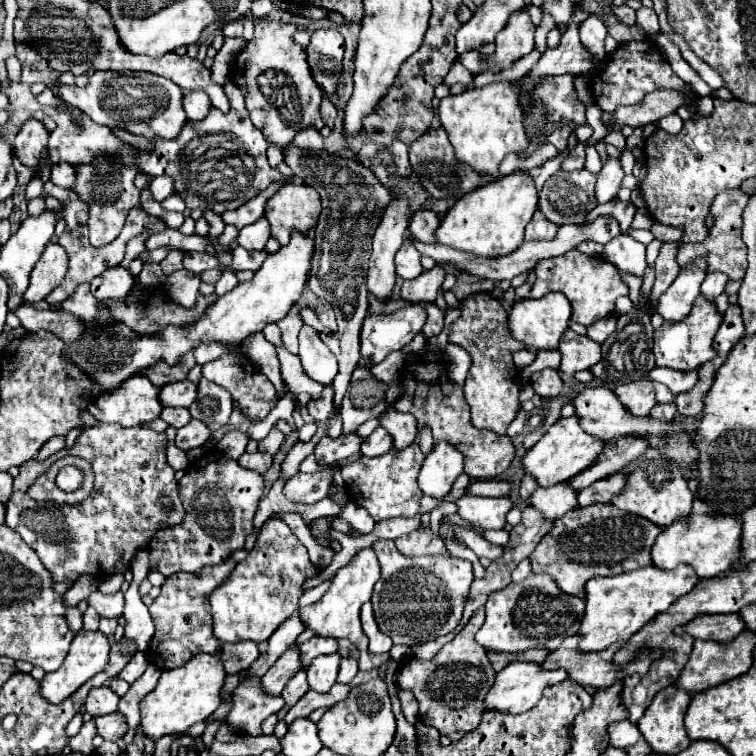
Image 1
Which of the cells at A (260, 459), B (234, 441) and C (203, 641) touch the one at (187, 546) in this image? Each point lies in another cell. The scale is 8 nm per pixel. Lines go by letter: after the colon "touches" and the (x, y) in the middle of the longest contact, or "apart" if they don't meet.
A: touches (248, 469)
B: touches (226, 455)
C: touches (182, 571)

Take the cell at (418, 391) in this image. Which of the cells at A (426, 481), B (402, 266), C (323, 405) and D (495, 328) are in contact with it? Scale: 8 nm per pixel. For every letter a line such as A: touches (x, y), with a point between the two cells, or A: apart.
A: touches (455, 449)
B: apart
C: apart
D: touches (471, 420)

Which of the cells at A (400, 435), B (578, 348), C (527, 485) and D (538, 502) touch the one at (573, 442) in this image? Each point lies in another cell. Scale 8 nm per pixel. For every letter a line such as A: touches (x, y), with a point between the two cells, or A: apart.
A: apart
B: apart
C: touches (532, 477)
D: touches (551, 486)

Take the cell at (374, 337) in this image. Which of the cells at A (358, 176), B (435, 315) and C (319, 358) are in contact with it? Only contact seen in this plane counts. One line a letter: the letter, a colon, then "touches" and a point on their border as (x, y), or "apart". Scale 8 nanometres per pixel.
A: touches (358, 337)
B: touches (426, 316)
C: apart

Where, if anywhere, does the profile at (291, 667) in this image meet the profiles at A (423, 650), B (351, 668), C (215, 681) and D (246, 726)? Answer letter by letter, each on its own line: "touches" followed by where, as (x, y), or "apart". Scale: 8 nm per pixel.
A: apart
B: apart
C: apart
D: touches (265, 692)

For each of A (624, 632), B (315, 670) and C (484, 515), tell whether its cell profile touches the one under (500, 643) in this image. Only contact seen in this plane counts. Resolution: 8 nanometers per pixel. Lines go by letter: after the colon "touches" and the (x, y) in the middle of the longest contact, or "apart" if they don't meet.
A: touches (581, 616)
B: apart
C: apart

